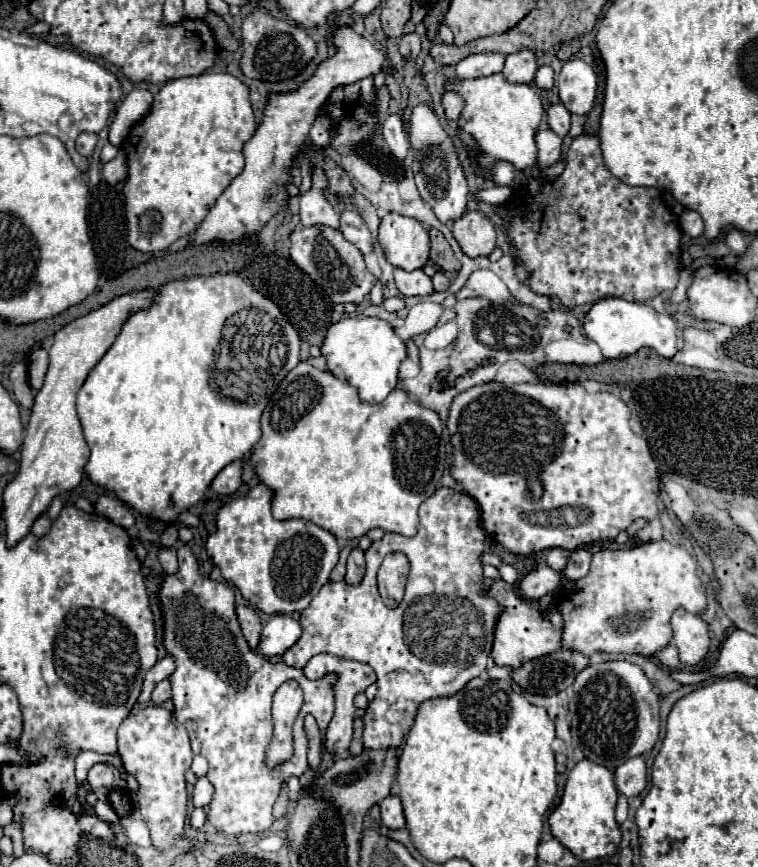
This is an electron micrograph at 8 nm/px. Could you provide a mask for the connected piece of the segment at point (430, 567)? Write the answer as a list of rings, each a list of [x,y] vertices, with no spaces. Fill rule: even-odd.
[[[440,487],[436,495],[432,495],[420,505],[420,525],[414,537],[386,533],[382,541],[372,543],[372,547],[366,551],[366,575],[360,585],[348,585],[344,581],[342,583],[328,581],[318,591],[318,595],[312,597],[310,605],[302,611],[300,617],[302,637],[282,655],[282,661],[286,665],[304,669],[304,665],[314,655],[332,653],[344,659],[368,663],[376,671],[378,693],[364,713],[364,749],[378,749],[378,751],[394,749],[396,755],[400,755],[406,743],[404,737],[414,721],[416,707],[422,701],[434,697],[452,697],[470,679],[486,671],[494,643],[496,621],[504,613],[504,607],[500,607],[500,603],[488,597],[482,589],[480,571],[484,571],[482,555],[486,551],[490,551],[490,547],[486,545],[486,531],[480,525],[480,509],[476,501],[458,489]],[[394,551],[406,553],[410,561],[410,579],[406,585],[404,601],[396,609],[388,609],[376,587],[376,571],[379,570],[384,557]],[[460,571],[466,571],[466,575],[462,575],[462,581],[466,577],[466,581],[472,583],[462,583],[460,587]],[[460,649],[464,651],[464,659],[468,663],[460,663]]]

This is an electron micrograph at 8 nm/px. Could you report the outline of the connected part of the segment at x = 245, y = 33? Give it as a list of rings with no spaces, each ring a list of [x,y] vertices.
[[[254,7],[254,11],[242,21],[242,49],[244,53],[240,57],[240,71],[244,77],[268,83],[294,79],[302,67],[306,67],[316,57],[316,43],[306,33],[306,27],[278,21],[260,7]]]

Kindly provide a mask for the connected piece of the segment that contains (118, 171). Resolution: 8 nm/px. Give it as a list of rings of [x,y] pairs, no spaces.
[[[118,149],[118,155],[104,165],[102,173],[104,173],[104,177],[106,177],[106,181],[108,181],[110,185],[118,185],[118,183],[122,183],[122,181],[126,179],[126,175],[128,175],[128,165],[126,165],[124,149]]]

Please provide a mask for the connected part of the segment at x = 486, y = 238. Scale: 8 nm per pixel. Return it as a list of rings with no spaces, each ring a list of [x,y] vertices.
[[[480,211],[464,213],[452,223],[452,233],[468,257],[488,257],[496,247],[496,231]]]

